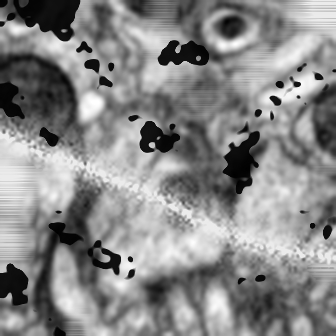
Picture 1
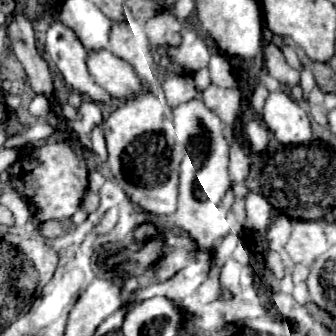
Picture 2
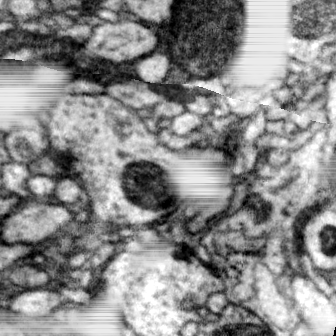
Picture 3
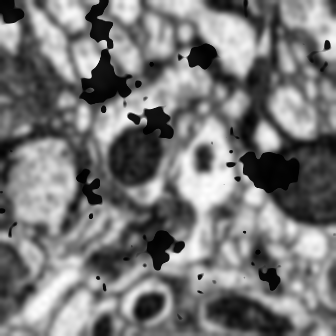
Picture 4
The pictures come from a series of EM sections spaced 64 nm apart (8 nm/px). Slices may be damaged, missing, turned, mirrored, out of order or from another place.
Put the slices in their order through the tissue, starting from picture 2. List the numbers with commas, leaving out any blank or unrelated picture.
2, 4, 1, 3

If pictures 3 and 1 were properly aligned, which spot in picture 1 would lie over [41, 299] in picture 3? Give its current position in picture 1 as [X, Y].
[297, 325]

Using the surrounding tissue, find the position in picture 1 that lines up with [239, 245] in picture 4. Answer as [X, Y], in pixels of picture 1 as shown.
[120, 60]

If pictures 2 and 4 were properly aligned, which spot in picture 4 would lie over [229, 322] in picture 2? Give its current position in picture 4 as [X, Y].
[230, 295]

